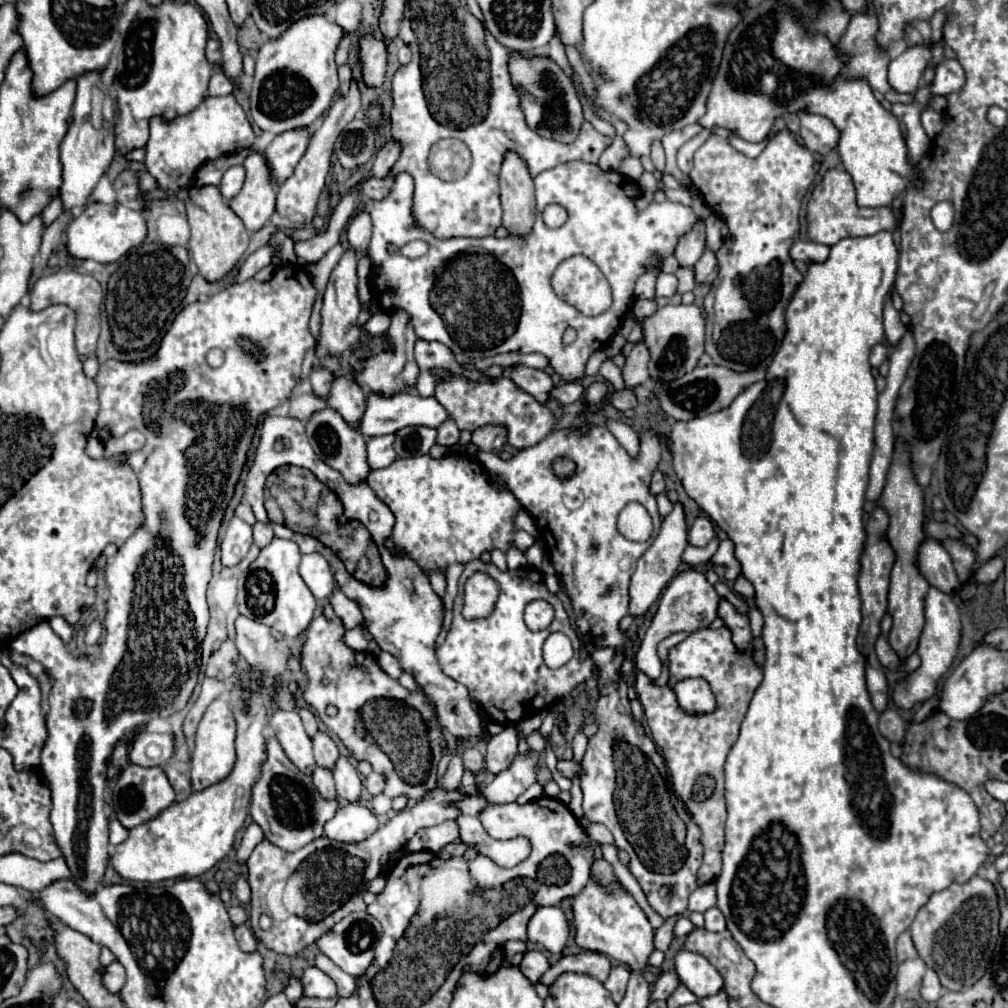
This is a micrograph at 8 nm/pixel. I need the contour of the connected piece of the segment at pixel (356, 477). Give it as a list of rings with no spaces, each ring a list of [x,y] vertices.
[[[329,406],[313,412],[307,420],[305,420],[305,432],[309,436],[309,444],[313,446],[315,454],[329,464],[331,468],[339,470],[347,482],[361,482],[367,478],[369,474],[369,466],[367,466],[367,454],[365,454],[365,438],[361,436],[359,430],[351,430],[351,426],[347,426],[347,422],[343,422],[343,418],[339,418],[339,414],[335,414],[335,410],[331,410]]]

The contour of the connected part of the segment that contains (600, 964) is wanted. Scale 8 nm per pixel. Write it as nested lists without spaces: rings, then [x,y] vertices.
[[[581,952],[581,954],[573,954],[573,956],[563,956],[555,966],[551,966],[543,976],[541,982],[551,986],[561,974],[565,972],[577,972],[577,974],[587,974],[597,978],[599,982],[605,982],[611,970],[611,962],[605,954],[597,954],[597,952]]]

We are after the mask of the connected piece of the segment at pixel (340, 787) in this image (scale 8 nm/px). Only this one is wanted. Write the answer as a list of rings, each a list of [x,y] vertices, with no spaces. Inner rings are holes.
[[[341,756],[333,766],[333,776],[335,776],[335,786],[337,786],[337,796],[349,802],[355,802],[363,788],[361,776],[355,764],[347,756]]]

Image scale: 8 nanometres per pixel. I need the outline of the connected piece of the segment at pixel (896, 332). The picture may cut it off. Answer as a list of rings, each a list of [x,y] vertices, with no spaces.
[[[889,296],[887,302],[885,302],[885,312],[883,312],[883,316],[885,316],[885,340],[895,346],[895,344],[901,342],[903,334],[907,332],[907,326],[901,324],[899,312],[897,312],[897,310],[893,308],[893,304],[891,304],[891,296]]]

